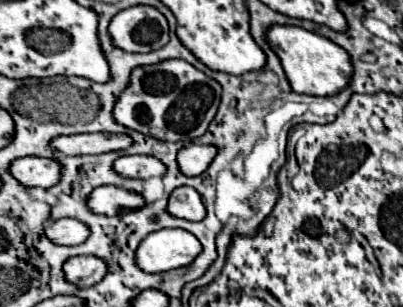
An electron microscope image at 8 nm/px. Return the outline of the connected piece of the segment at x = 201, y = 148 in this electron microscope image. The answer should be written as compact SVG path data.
M190 145L190 147L184 147L180 153L178 153L178 165L180 165L180 171L188 177L194 177L194 175L202 175L208 165L212 163L212 159L216 157L218 149L214 145Z

